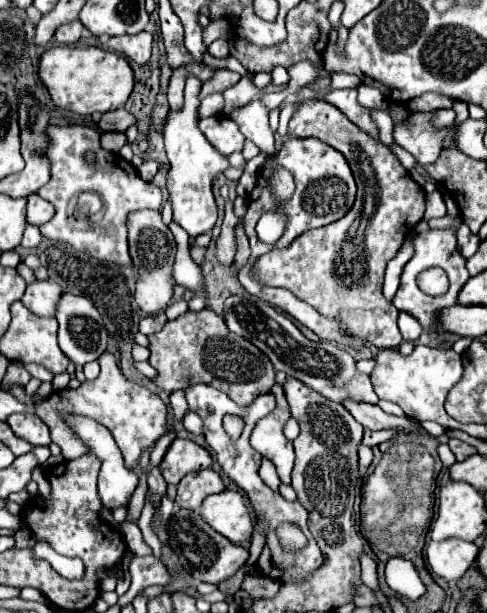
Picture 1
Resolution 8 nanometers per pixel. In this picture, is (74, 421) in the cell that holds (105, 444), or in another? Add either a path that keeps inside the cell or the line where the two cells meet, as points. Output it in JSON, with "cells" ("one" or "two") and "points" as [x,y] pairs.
{"cells":"one","points":[[90,432]]}

